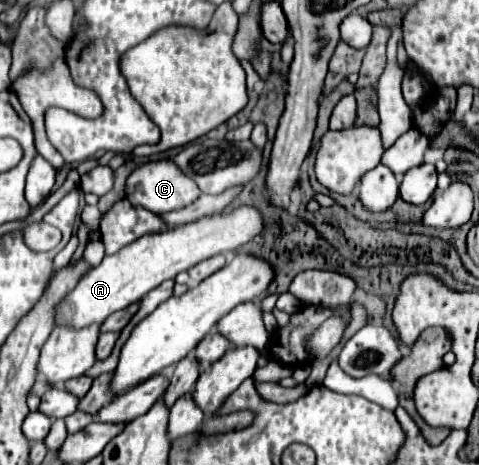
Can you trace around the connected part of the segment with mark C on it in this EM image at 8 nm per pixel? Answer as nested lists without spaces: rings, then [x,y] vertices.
[[[151,161],[145,163],[141,167],[137,167],[129,179],[127,179],[127,187],[125,187],[125,197],[131,203],[143,205],[145,209],[153,211],[153,213],[169,213],[175,209],[183,209],[191,203],[195,203],[201,195],[199,187],[193,183],[193,179],[181,175],[181,171],[177,171],[177,165],[173,161]]]

